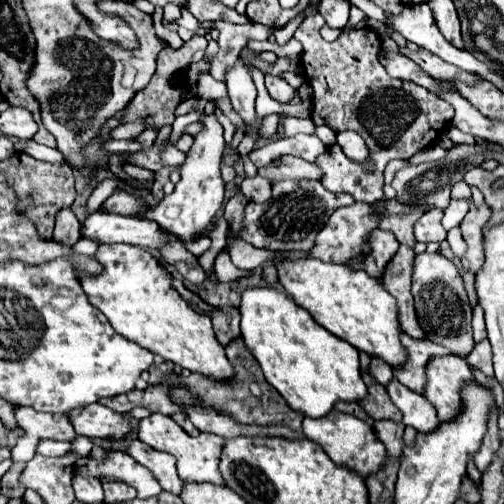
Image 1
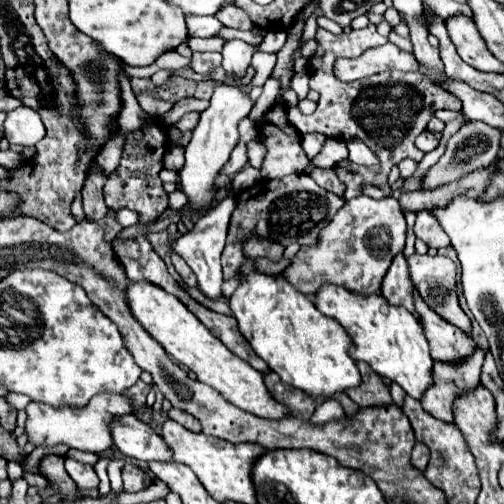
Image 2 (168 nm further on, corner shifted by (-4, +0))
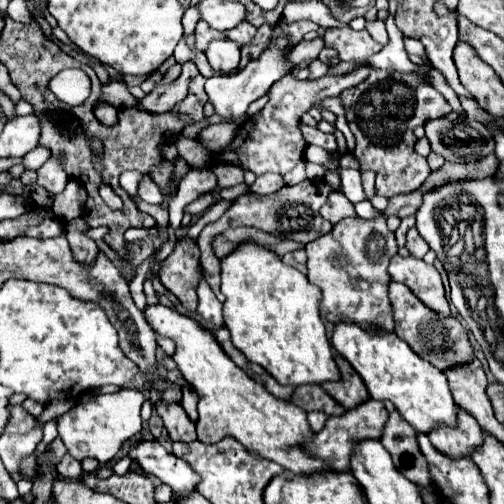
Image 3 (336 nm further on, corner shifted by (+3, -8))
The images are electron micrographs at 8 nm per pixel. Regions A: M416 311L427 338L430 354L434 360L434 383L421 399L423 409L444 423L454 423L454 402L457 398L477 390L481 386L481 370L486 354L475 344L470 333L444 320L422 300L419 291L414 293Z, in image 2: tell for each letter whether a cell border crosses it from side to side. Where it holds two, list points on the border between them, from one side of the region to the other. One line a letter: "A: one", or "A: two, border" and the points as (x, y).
A: two, border (477, 346), (474, 352), (461, 362), (444, 363), (437, 360), (434, 361)

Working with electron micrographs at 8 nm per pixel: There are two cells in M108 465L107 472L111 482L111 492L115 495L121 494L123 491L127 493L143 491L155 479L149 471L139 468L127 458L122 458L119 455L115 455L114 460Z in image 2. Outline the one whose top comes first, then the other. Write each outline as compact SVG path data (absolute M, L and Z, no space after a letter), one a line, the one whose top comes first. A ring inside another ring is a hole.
M119 455L114 456L114 460L109 462L107 466L107 472L109 474L109 480L111 485L111 492L115 495L121 494L124 491L124 485L122 482L122 470L125 467L127 458L122 458Z
M129 460L126 461L122 470L122 482L125 492L137 493L143 491L143 489L151 485L154 479L149 471L139 468L139 466L132 464Z

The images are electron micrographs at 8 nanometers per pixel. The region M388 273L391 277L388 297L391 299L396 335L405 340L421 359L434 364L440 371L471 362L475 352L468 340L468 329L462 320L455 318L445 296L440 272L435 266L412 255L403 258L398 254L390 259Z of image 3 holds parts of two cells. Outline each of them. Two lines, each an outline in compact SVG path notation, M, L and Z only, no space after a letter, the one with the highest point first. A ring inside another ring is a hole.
M398 254L390 259L388 273L391 281L405 284L424 306L436 311L436 315L448 317L453 314L453 308L445 296L440 272L435 266L412 255L403 258Z
M390 282L388 297L391 299L395 320L394 332L401 340L405 340L409 348L421 359L434 364L440 371L447 371L448 368L463 366L472 361L475 352L468 340L468 329L462 320L455 318L454 314L448 317L436 315L436 311L424 306L405 284L399 282Z

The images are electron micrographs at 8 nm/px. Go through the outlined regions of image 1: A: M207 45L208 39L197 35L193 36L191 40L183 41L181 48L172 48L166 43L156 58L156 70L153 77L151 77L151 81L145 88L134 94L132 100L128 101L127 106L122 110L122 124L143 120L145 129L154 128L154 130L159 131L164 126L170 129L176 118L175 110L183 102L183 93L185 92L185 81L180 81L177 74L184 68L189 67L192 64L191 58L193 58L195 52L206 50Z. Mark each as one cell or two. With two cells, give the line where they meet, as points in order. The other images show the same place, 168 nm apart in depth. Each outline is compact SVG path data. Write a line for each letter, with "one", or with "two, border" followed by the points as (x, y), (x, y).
A: one

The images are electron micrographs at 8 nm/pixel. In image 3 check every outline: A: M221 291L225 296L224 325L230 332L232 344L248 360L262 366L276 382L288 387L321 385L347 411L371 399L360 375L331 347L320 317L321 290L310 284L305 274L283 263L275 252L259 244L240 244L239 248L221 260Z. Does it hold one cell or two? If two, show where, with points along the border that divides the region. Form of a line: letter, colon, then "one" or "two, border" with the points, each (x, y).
A: two, border (336, 354), (334, 359), (340, 378), (336, 381), (320, 384)

